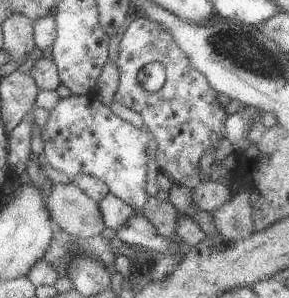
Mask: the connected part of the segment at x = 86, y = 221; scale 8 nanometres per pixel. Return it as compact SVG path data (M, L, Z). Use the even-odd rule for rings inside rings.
M74 182L54 185L46 203L55 226L79 238L99 235L104 229L98 204Z

